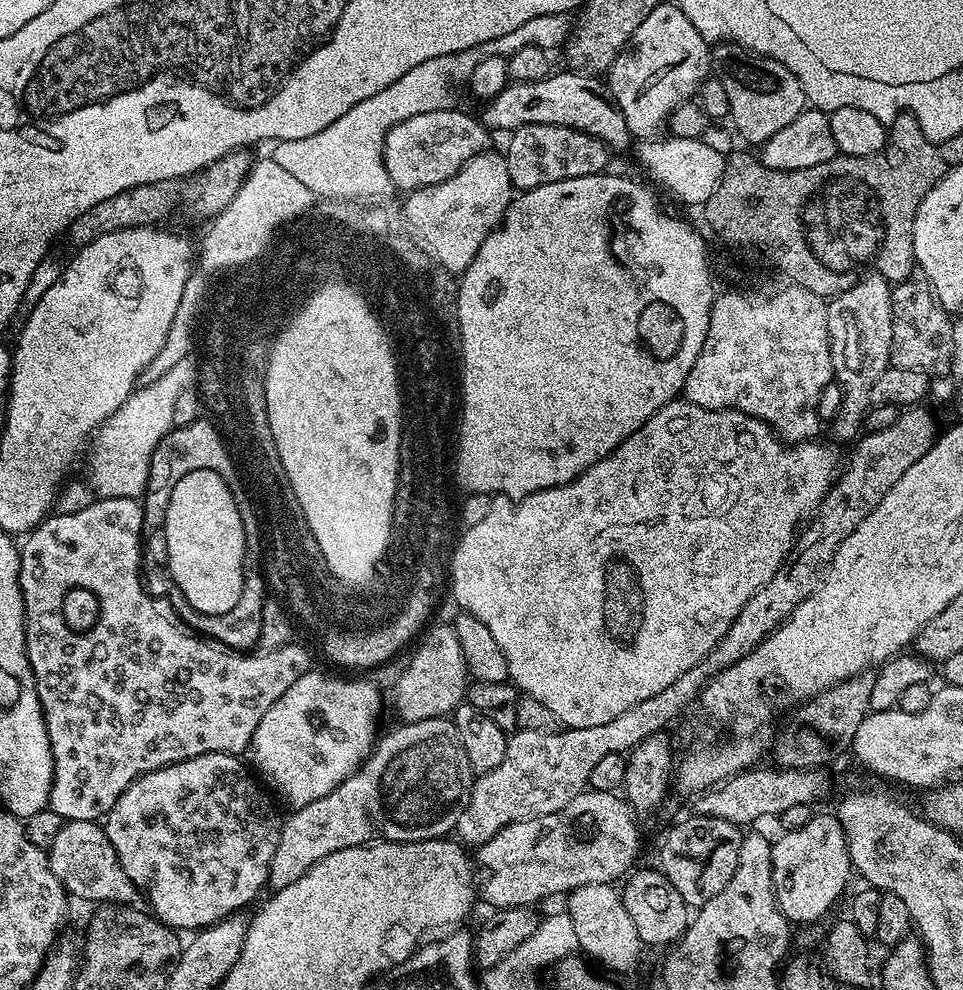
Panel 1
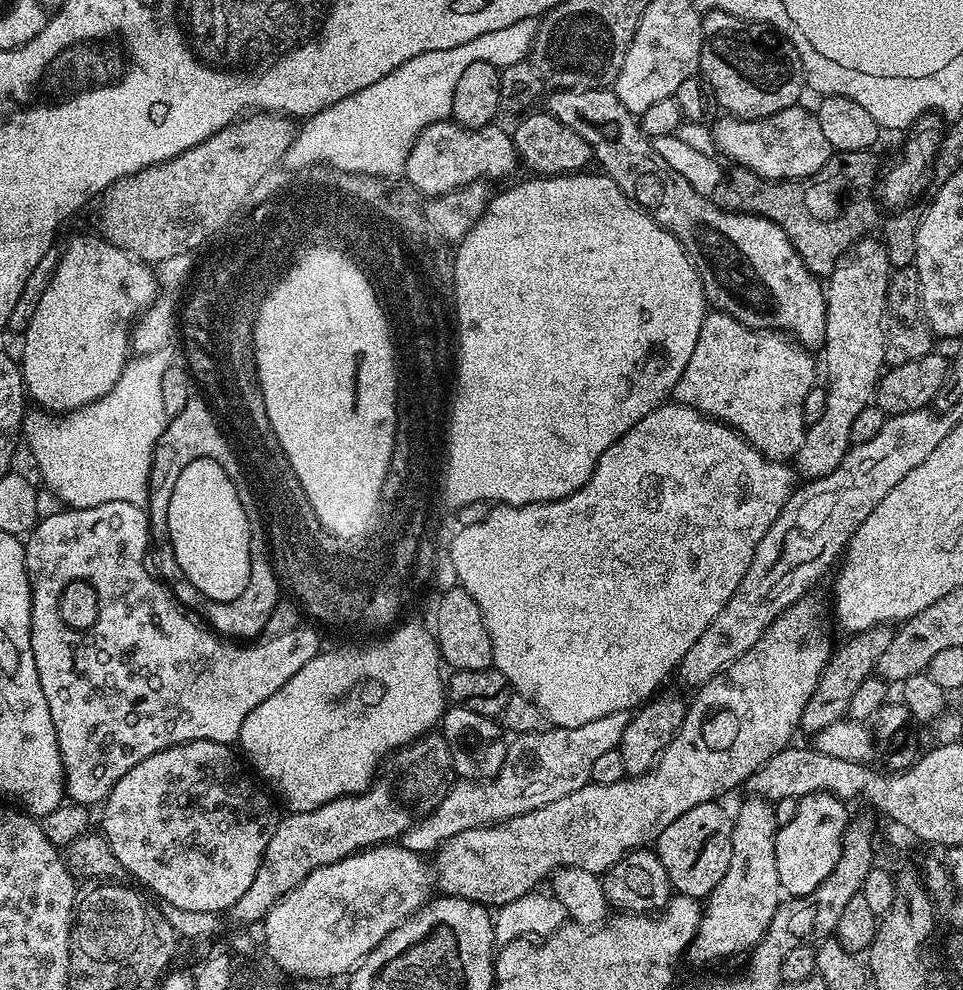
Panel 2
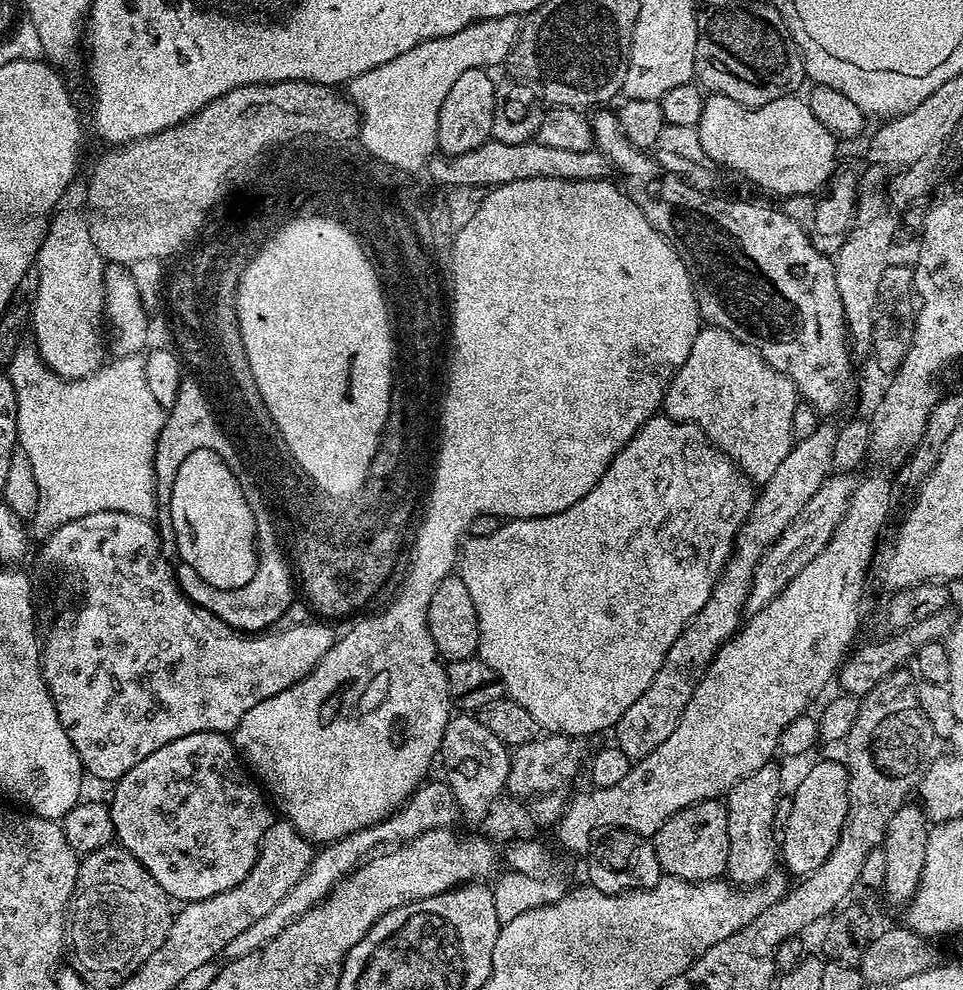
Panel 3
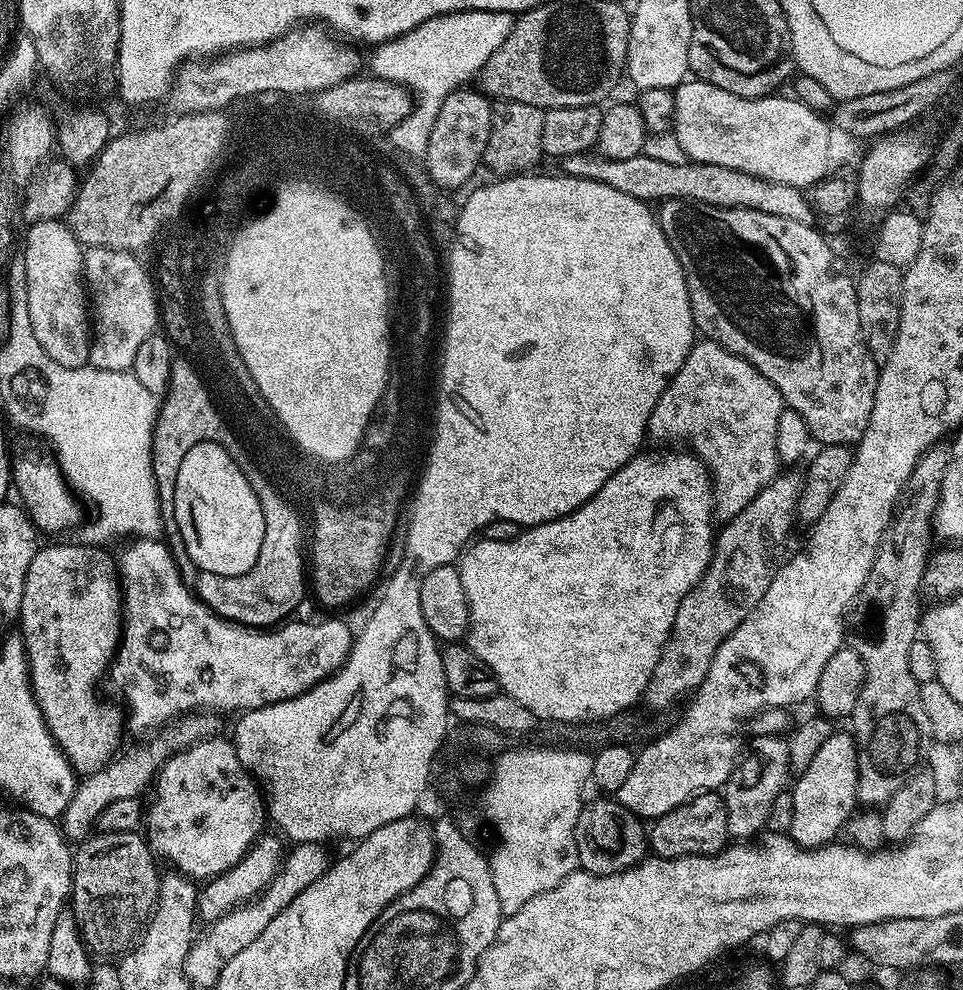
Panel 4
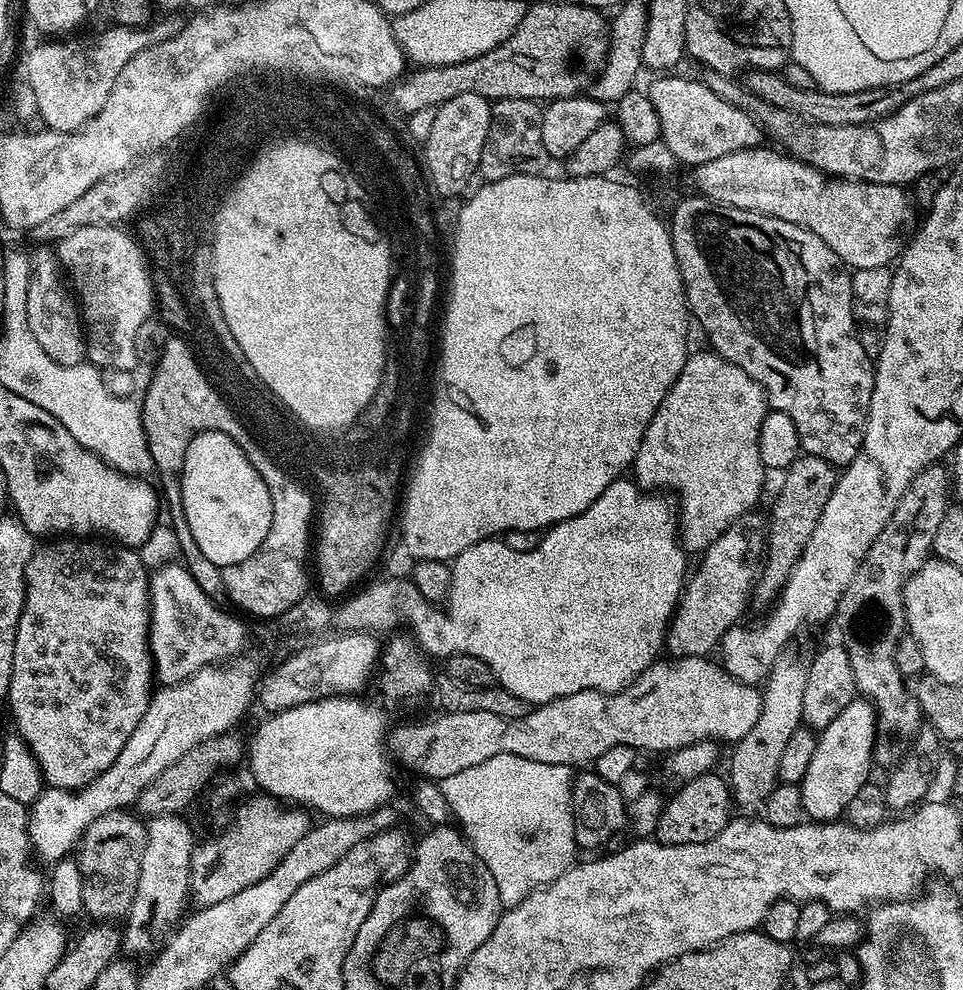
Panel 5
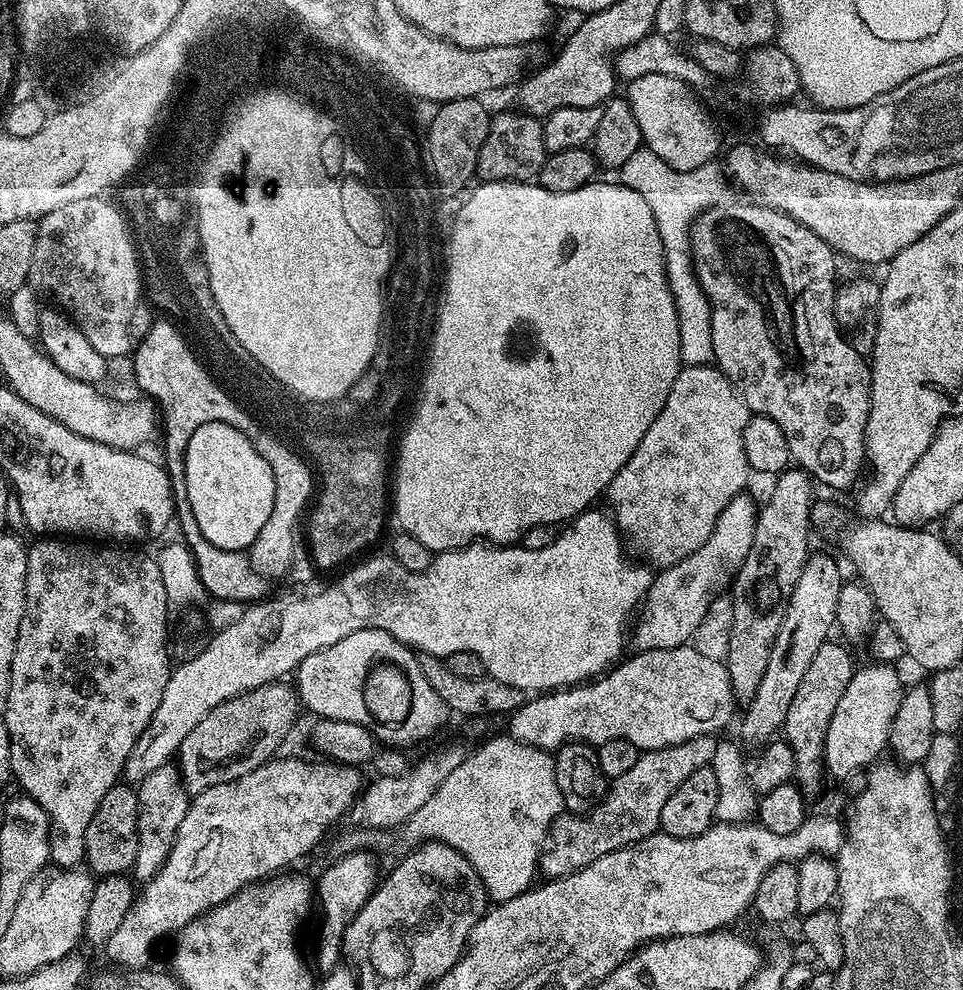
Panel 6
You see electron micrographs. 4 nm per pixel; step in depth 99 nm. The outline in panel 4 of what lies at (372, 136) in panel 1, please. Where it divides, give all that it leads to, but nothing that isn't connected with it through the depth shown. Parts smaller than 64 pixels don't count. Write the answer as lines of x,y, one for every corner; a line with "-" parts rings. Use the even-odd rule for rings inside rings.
498,10
451,12
430,18
398,38
375,45
370,70
384,80
401,84
414,97
412,113
394,130
396,143
407,149
406,157
423,157
442,102
451,92
467,85
471,76
479,77
482,66
490,62
490,54
506,42
513,19
513,13

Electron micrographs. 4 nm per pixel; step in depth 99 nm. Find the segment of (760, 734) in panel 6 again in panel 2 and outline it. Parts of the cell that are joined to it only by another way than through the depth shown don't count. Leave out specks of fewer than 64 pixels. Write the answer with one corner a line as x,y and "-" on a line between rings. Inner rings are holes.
749,795
748,800
744,800
740,804
740,809
734,812
732,822
732,849
730,850
730,866
726,866
726,874
722,878
722,882
718,882
718,886
706,898
706,903
702,908
702,917
700,920
700,928
696,932
695,938
692,940
692,945
688,947
686,960
692,964
712,964
715,960
720,960
723,956
740,956
751,953
753,948
758,946
758,942
762,942
762,938
766,934
766,930
770,926
770,922
774,918
774,914
778,910
782,899
782,889
780,879
778,878
778,858
774,854
774,846
776,845
776,809
769,801
762,799
761,796

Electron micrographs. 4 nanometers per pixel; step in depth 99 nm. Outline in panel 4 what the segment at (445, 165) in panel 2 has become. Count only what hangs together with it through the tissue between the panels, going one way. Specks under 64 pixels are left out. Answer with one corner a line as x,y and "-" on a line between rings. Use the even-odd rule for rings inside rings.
595,151
565,156
562,164
563,175
602,182
606,186
614,186
614,190
622,190
622,194
630,194
645,202
693,200
719,208
749,208
762,214
778,214
803,224
812,224
814,220
813,206
801,189
763,180
752,173
732,170
726,166
659,160
643,154
634,158
606,158

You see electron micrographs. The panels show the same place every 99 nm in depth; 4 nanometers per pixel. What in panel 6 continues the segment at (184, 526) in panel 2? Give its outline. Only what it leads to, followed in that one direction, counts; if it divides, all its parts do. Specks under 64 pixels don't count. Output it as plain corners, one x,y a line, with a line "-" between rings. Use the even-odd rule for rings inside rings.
206,422
206,427
196,432
196,440
192,440
196,452
188,452
195,521
202,530
202,538
214,542
218,550
251,549
261,526
270,517
270,510
274,510
274,474
268,465
269,457
263,456
253,442
251,435
236,436
232,428
224,428
224,422

